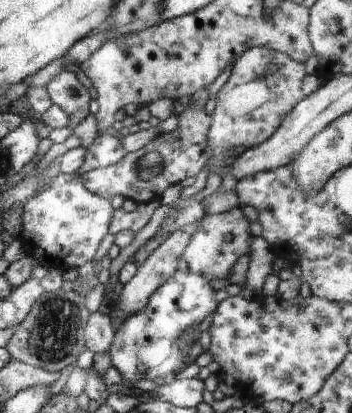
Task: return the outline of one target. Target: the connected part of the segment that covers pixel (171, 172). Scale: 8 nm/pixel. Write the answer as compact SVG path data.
M192 105L177 114L178 128L170 133L161 133L143 148L131 151L114 165L104 169L93 169L82 174L85 188L93 194L111 200L114 196L137 203L161 199L161 195L171 184L179 184L189 176L197 176L205 163L215 154L208 143L208 132L212 116L205 110L196 110Z

